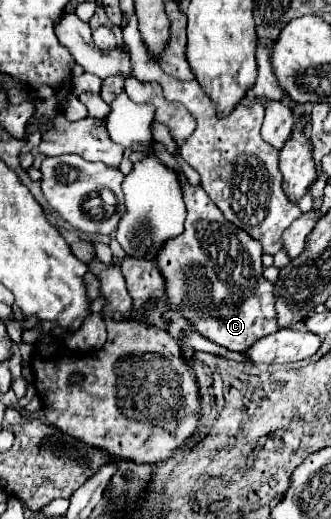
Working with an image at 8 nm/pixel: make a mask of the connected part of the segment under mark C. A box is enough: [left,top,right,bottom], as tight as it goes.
[155,182,279,354]

